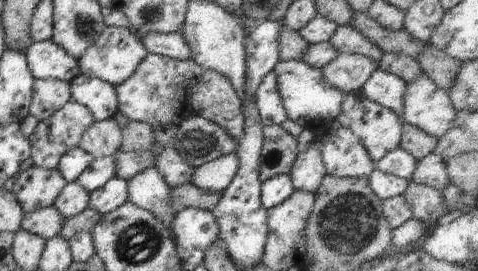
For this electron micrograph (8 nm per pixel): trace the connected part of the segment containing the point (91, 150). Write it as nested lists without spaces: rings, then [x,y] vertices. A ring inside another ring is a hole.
[[[116,120],[95,121],[83,133],[79,146],[94,158],[114,156],[123,137]]]

